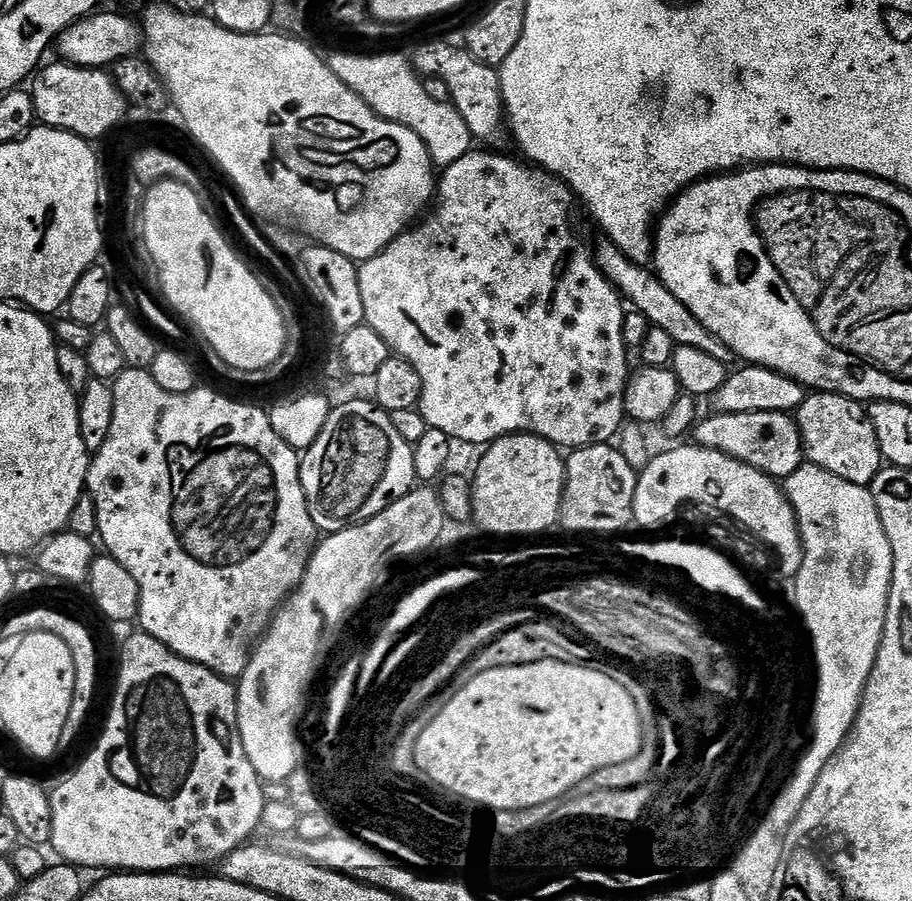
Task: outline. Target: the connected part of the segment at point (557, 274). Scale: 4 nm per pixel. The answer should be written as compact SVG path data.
M496 150L480 151L484 152L467 152L458 158L458 162L439 173L434 197L436 213L425 224L417 223L409 227L395 240L391 240L379 254L359 265L364 323L384 339L395 355L418 370L418 378L422 378L422 394L418 405L422 418L426 418L429 428L442 430L442 434L446 434L453 442L460 443L461 440L464 444L487 446L504 436L531 434L549 440L561 450L609 443L626 420L624 395L630 375L630 350L622 338L625 301L614 285L600 273L590 248L576 237L572 229L574 197L571 188L539 167L519 164L508 156L499 156Z

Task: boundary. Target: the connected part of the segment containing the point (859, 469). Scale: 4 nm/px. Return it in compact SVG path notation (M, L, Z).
M813 391L805 395L802 406L794 413L794 419L800 427L800 440L804 443L807 463L817 464L822 470L863 488L871 485L885 458L880 453L867 407L861 401L833 392Z

